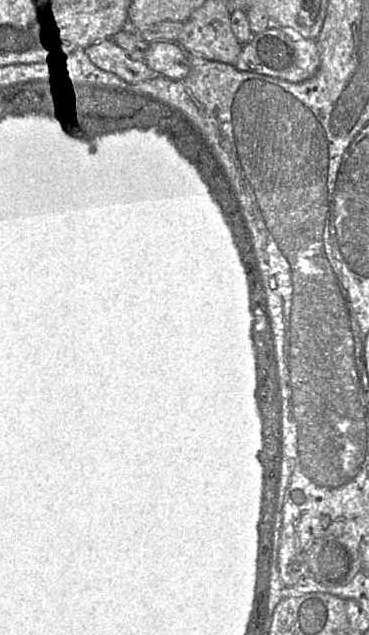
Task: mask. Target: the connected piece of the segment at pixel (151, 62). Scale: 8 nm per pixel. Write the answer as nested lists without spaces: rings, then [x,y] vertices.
[[[156,41],[150,43],[144,61],[160,75],[173,80],[185,78],[190,71],[188,54],[178,42]]]

